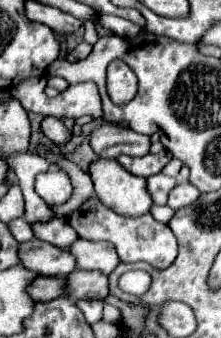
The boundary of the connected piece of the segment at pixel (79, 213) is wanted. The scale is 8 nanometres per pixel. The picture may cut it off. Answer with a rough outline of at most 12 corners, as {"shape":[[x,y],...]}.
{"shape":[[96,196],[68,216],[122,262],[168,268],[178,244],[152,214],[120,216]]}

